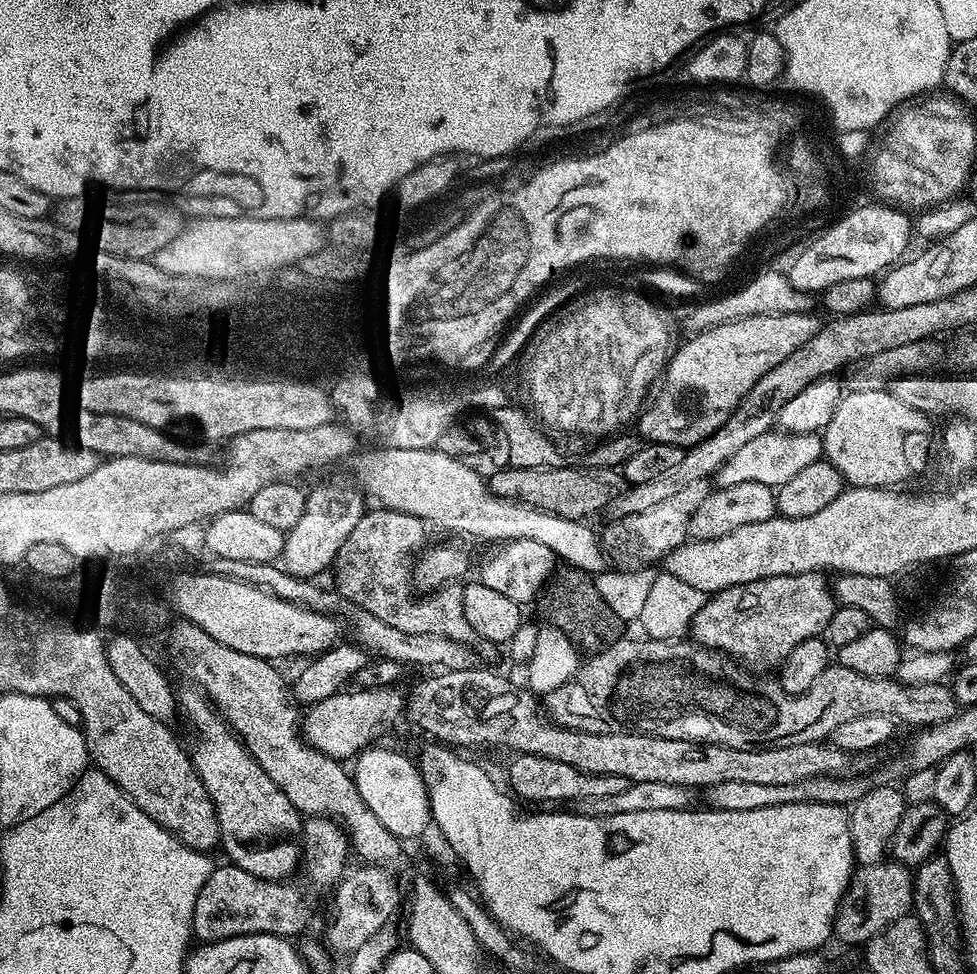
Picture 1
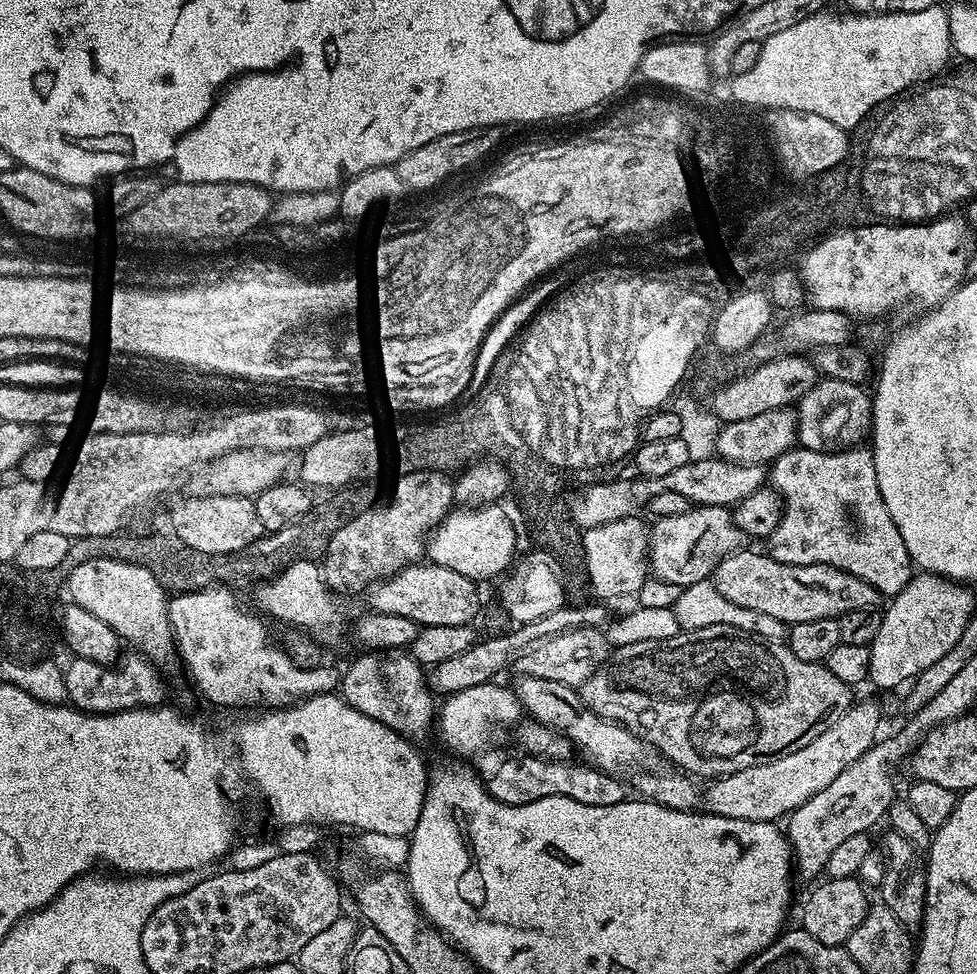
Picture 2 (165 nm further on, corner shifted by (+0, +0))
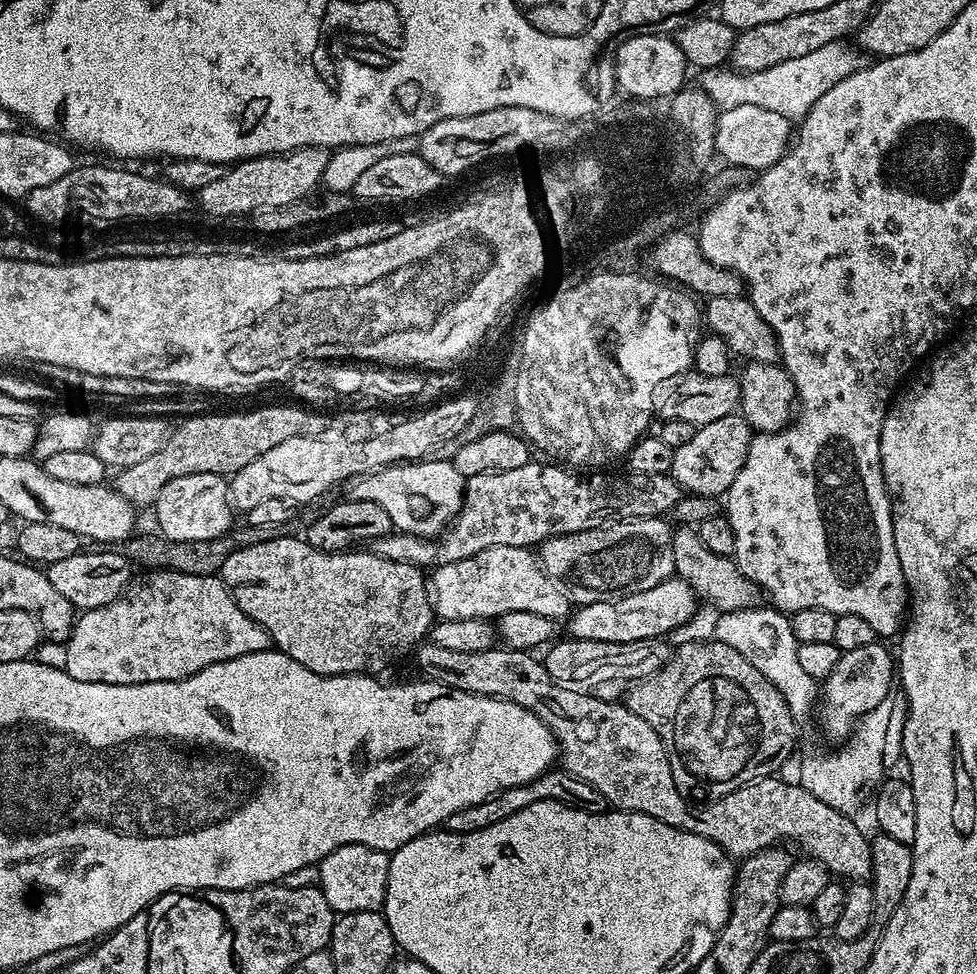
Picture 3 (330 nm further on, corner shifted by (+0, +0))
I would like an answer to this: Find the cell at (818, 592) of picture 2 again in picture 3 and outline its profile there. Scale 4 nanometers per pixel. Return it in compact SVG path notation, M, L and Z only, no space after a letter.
M695 527L672 528L672 557L676 567L675 575L692 587L701 601L707 602L720 612L761 607L760 587L742 575L731 556L714 554L712 550L706 550L706 546L702 546L702 542L696 537Z

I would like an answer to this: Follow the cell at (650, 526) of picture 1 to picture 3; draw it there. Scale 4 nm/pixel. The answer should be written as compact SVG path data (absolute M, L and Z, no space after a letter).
M494 546L470 558L450 562L427 577L428 601L439 619L478 618L491 621L510 610L530 610L553 618L569 615L567 592L543 568L535 551L518 546Z

